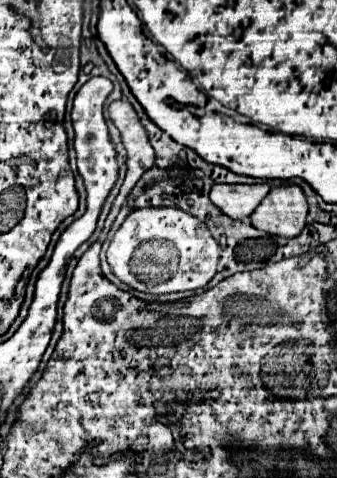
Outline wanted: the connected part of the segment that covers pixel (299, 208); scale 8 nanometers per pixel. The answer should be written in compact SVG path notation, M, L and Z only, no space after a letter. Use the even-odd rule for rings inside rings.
M276 186L250 214L252 226L284 238L294 238L306 226L308 202L300 186Z

